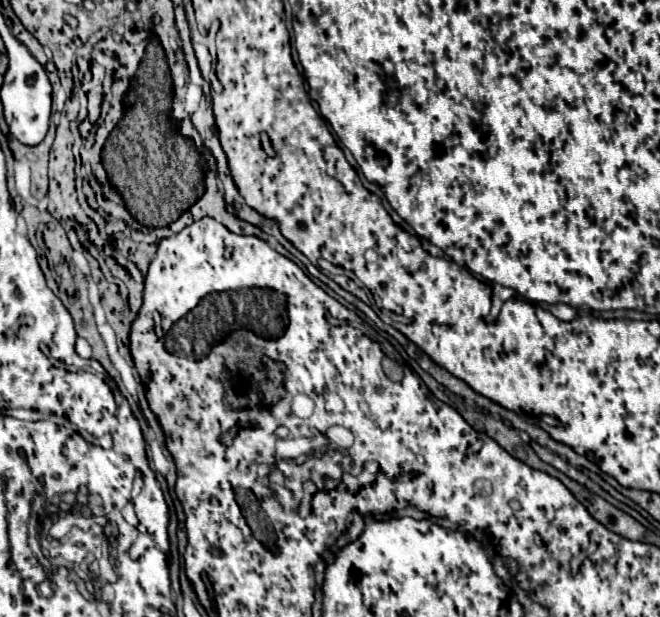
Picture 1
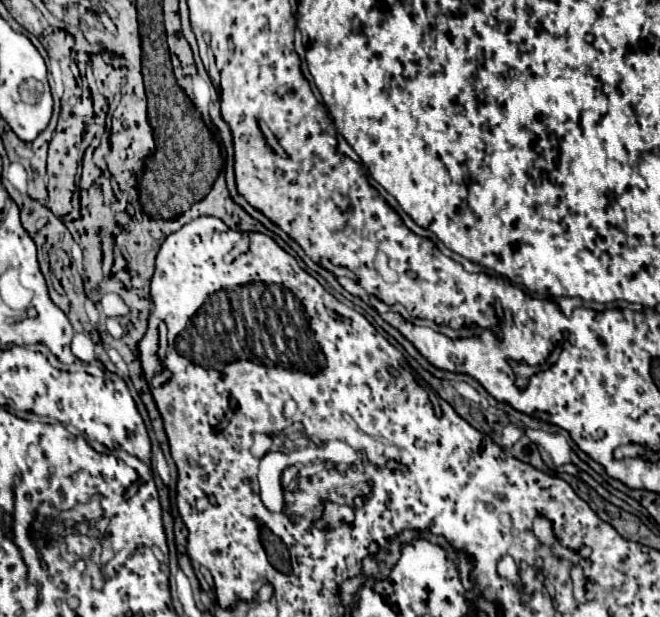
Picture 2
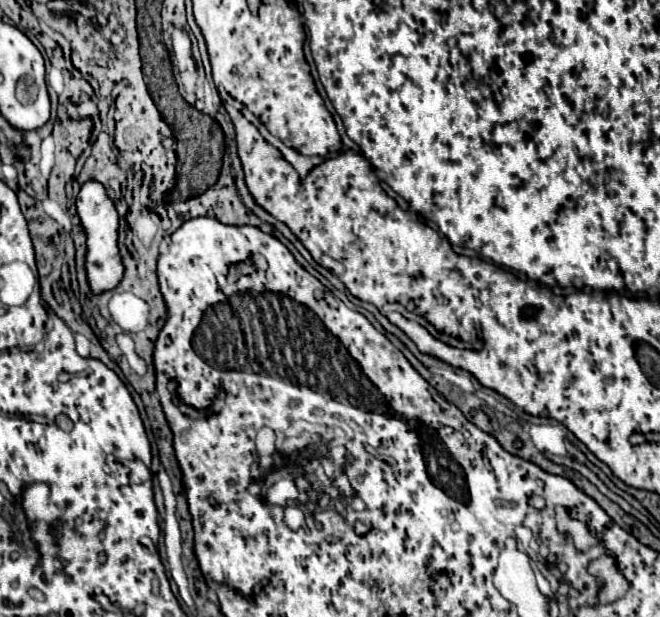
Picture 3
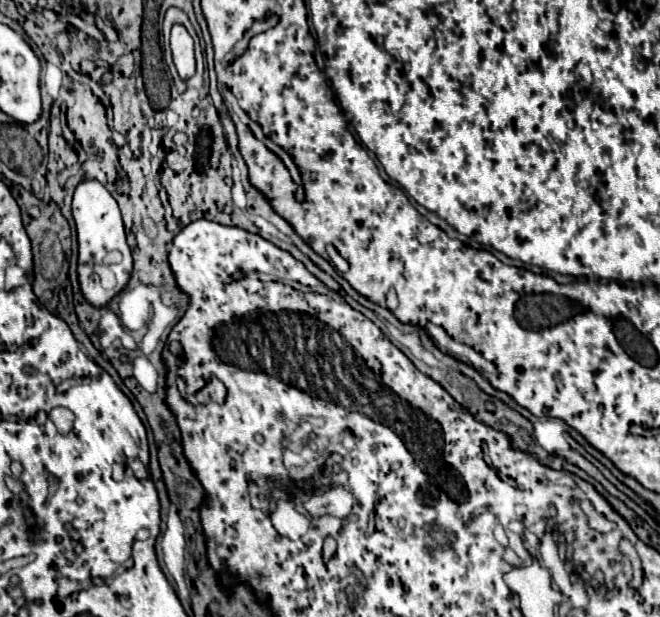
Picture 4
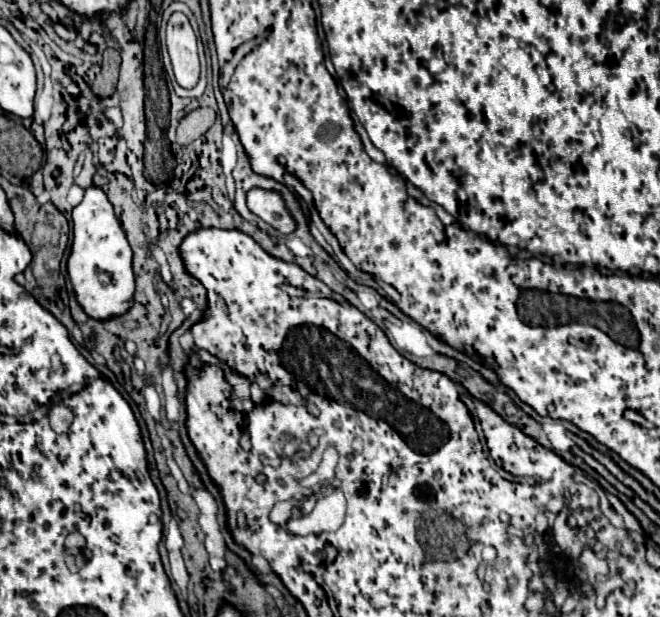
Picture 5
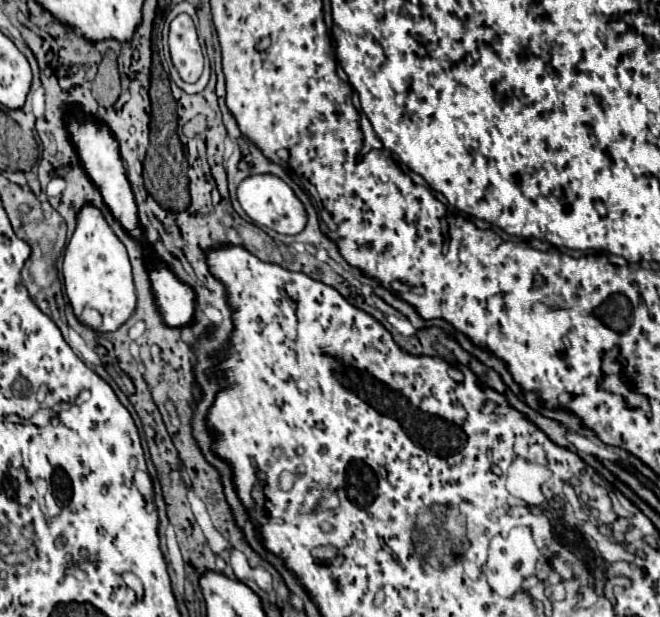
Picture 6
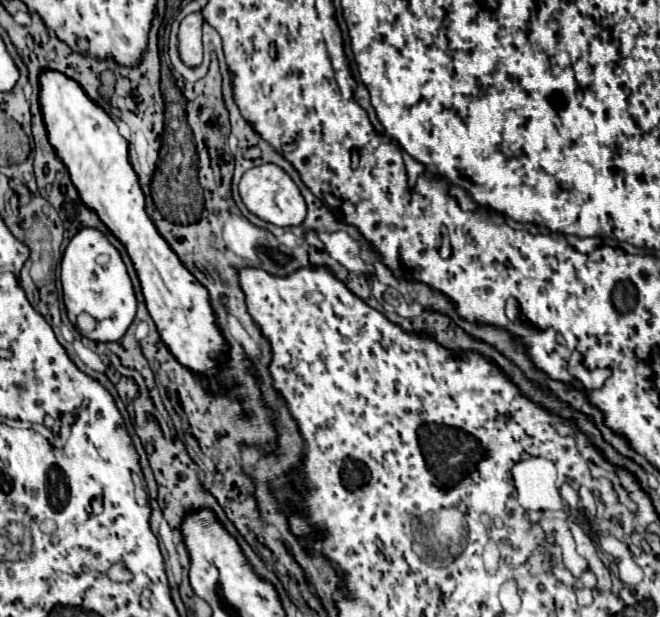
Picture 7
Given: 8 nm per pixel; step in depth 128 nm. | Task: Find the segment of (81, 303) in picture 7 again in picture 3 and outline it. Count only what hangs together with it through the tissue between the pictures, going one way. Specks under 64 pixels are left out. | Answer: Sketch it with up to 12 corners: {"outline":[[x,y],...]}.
{"outline":[[98,182],[82,186],[76,208],[88,236],[92,292],[121,281],[118,214]]}

